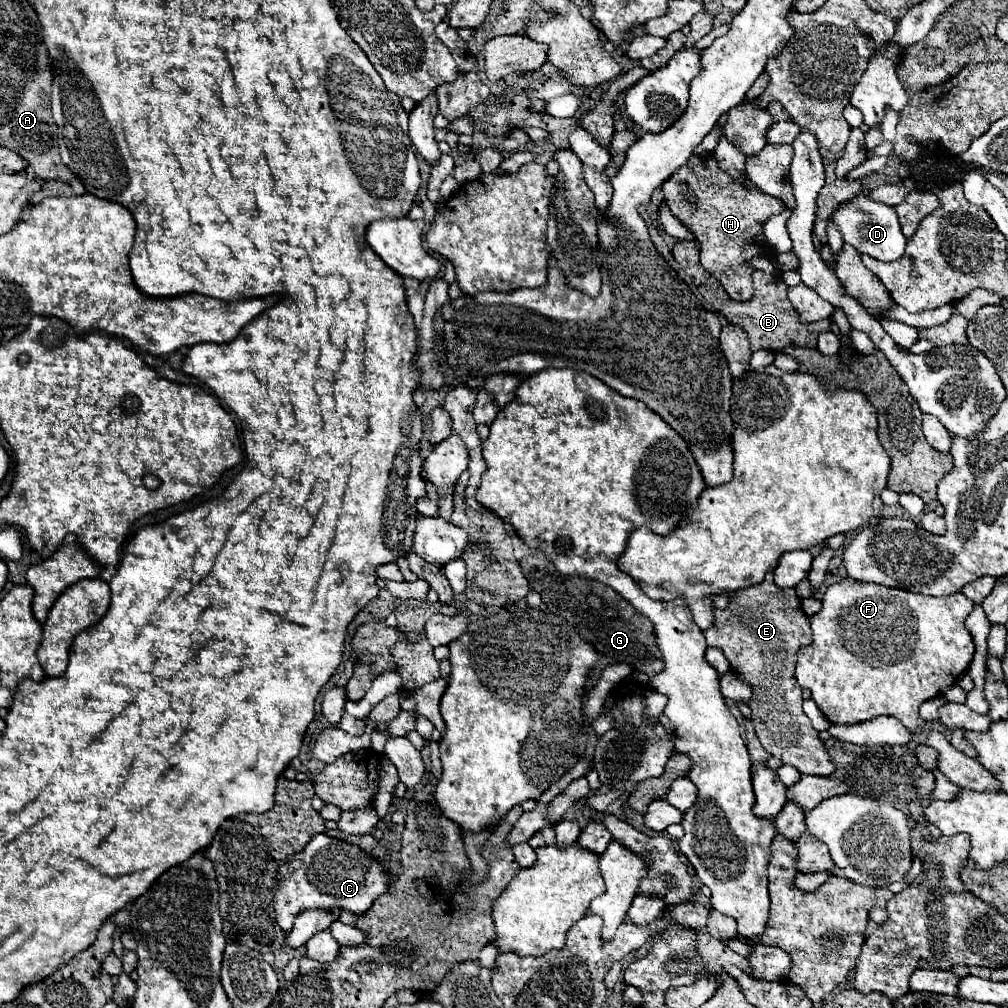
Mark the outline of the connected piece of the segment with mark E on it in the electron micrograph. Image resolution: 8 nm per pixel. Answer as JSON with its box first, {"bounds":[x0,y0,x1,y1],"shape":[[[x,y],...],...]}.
{"bounds":[704,573,836,775],"shape":[[[768,573],[762,583],[740,589],[730,599],[726,609],[714,611],[716,621],[704,631],[704,637],[708,647],[718,647],[732,671],[752,687],[752,699],[748,703],[752,711],[750,721],[762,747],[782,763],[796,767],[802,775],[832,775],[836,767],[818,731],[802,711],[802,687],[794,677],[798,651],[812,643],[810,619],[802,611],[800,597],[794,589],[776,587],[772,573]]]}

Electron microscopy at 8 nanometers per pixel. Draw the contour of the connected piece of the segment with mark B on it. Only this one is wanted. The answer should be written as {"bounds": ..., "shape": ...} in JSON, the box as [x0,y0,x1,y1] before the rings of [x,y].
{"bounds":[672,241,830,351],"shape":[[[678,241],[672,249],[672,255],[676,259],[676,263],[686,271],[688,277],[692,277],[692,281],[696,283],[700,295],[720,313],[728,319],[730,325],[736,325],[740,329],[746,331],[748,339],[750,339],[750,349],[758,351],[758,349],[766,349],[766,351],[776,351],[782,349],[786,345],[794,345],[794,347],[816,347],[816,337],[818,333],[824,333],[830,329],[830,319],[824,321],[816,321],[812,325],[802,325],[800,317],[796,317],[796,311],[792,311],[792,305],[788,305],[788,285],[782,281],[780,275],[768,275],[764,271],[754,271],[752,279],[754,279],[754,297],[752,301],[746,303],[738,303],[732,301],[728,297],[728,293],[724,293],[724,287],[716,281],[716,277],[712,277],[702,265],[700,265],[700,257],[698,257],[698,245],[694,241]]]}

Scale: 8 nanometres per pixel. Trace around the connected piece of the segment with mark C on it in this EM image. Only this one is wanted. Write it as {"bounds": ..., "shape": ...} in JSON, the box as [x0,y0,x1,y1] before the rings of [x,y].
{"bounds":[272,833,388,933],"shape":[[[320,833],[308,841],[302,853],[286,859],[280,865],[276,887],[272,889],[276,921],[288,933],[294,917],[304,909],[348,909],[352,913],[364,913],[368,907],[372,907],[374,899],[384,893],[384,889],[388,889],[388,877],[384,867],[374,857],[352,843]]]}

